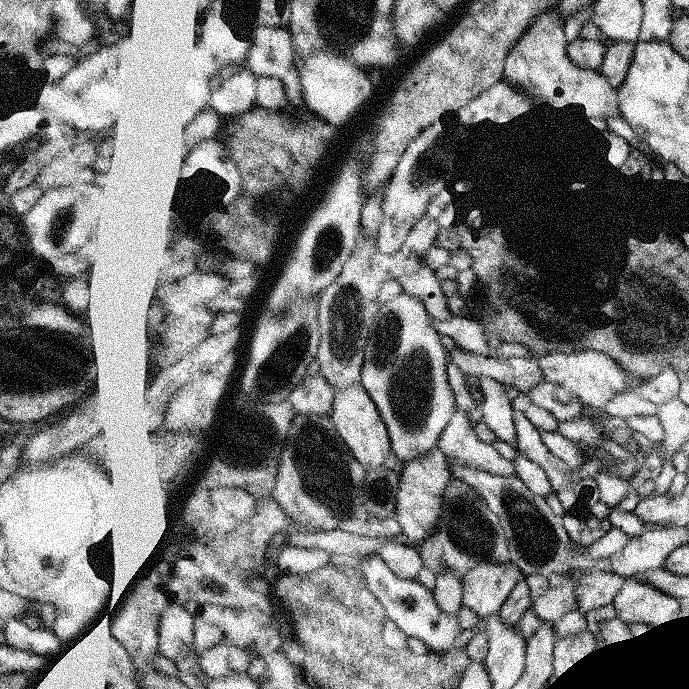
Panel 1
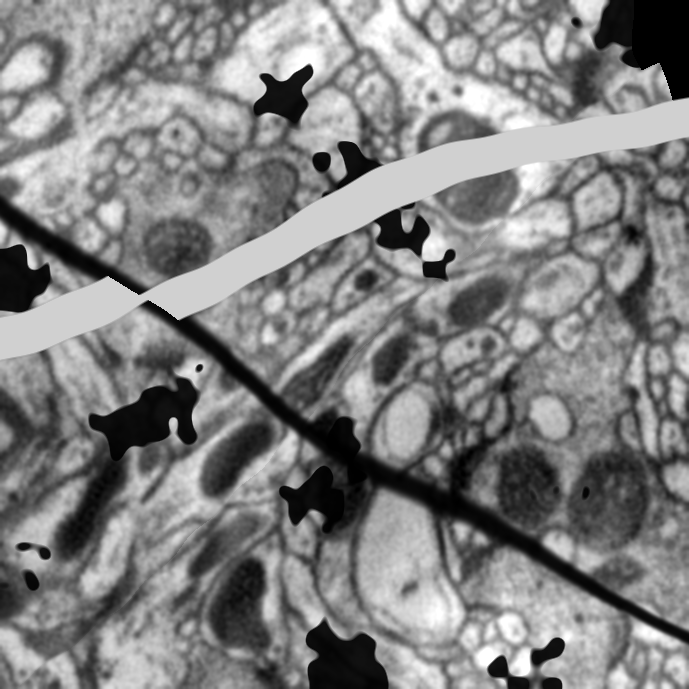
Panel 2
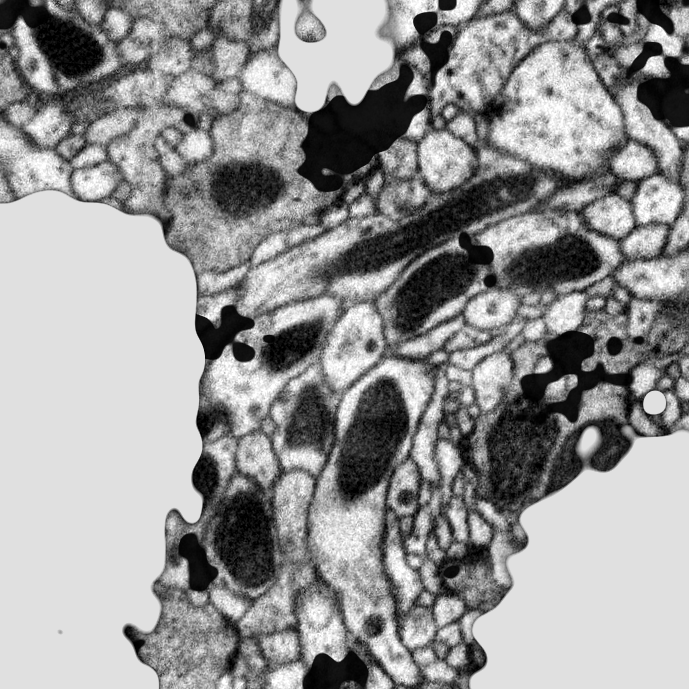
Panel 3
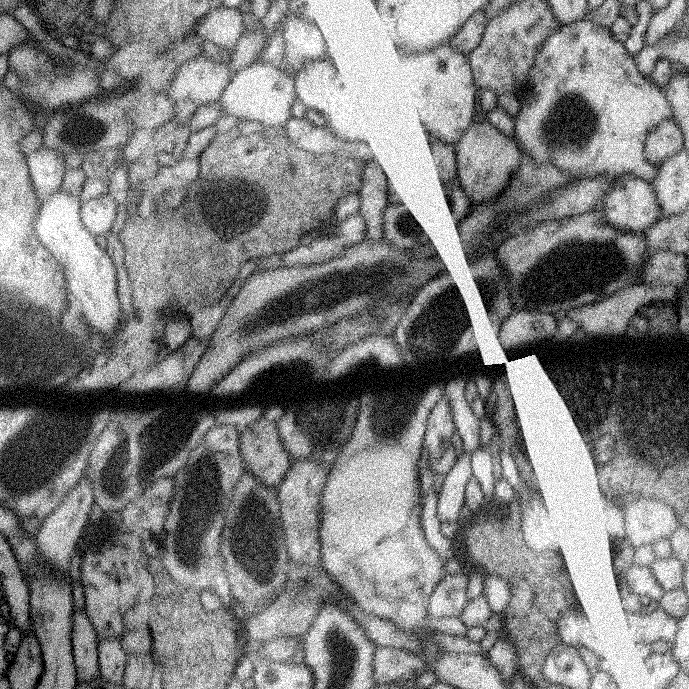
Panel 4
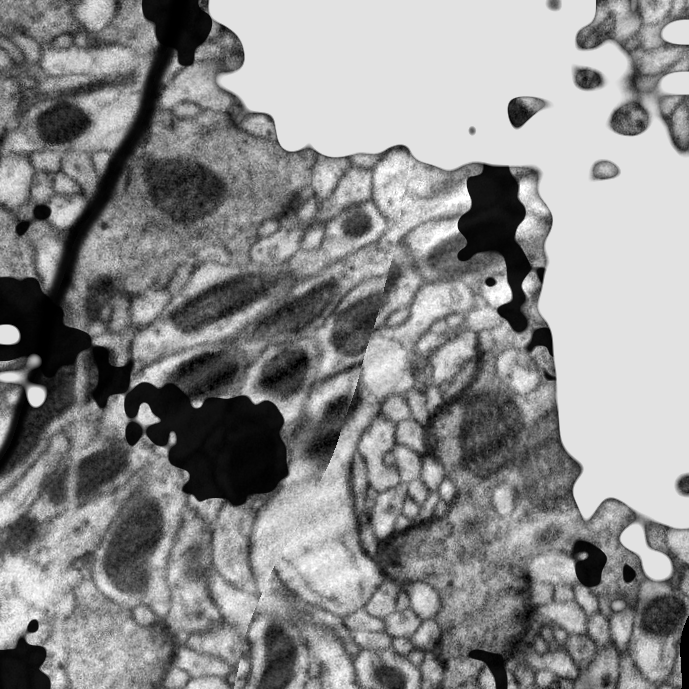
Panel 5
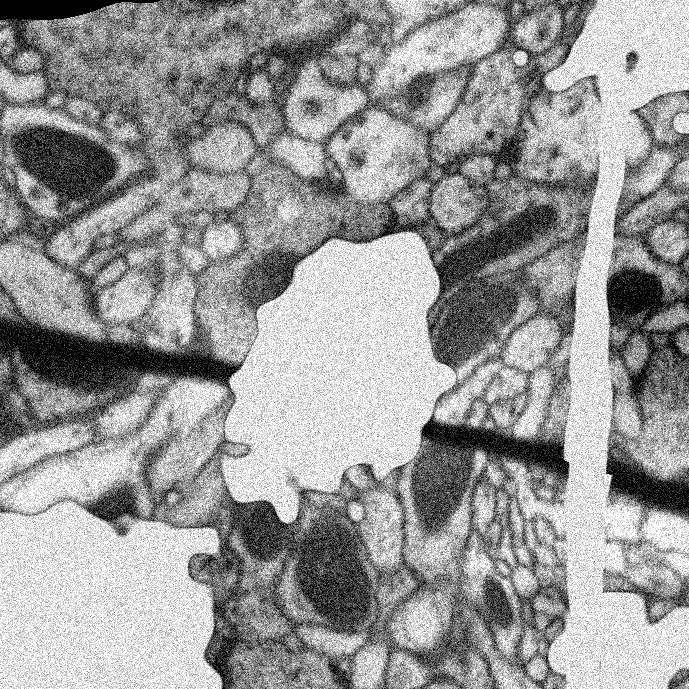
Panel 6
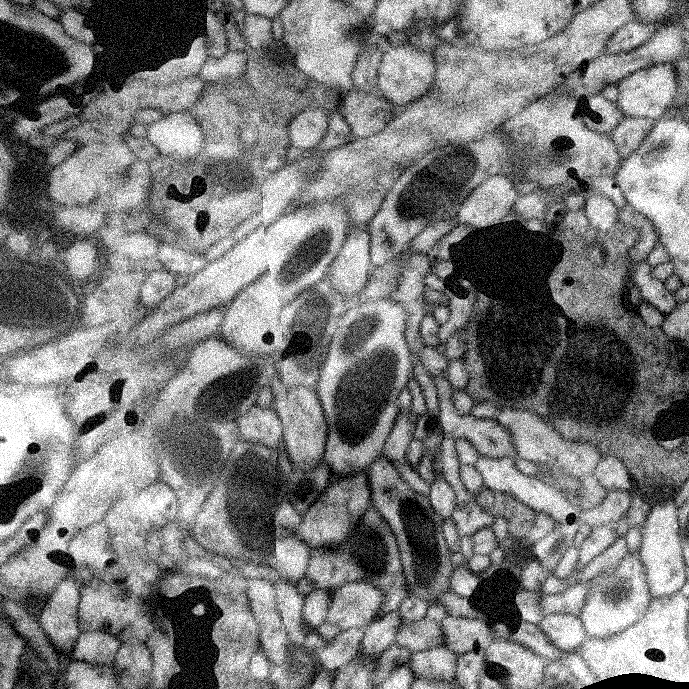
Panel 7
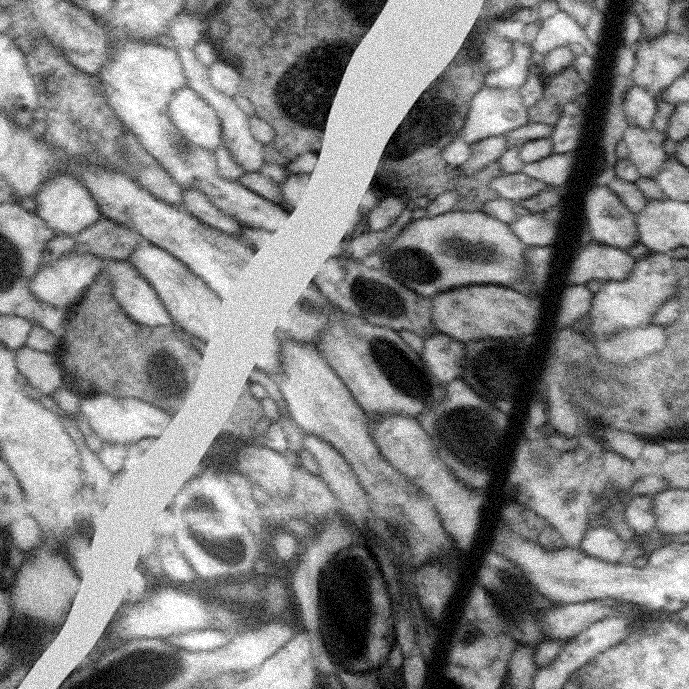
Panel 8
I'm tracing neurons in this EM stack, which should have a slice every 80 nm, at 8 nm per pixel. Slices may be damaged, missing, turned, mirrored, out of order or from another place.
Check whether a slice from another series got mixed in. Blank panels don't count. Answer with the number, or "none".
none

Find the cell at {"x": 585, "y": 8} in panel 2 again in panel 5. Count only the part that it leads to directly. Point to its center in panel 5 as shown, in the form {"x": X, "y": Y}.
{"x": 656, "y": 4}

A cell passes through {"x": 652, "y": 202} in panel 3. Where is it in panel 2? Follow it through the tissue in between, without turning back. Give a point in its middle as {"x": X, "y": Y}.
{"x": 600, "y": 201}

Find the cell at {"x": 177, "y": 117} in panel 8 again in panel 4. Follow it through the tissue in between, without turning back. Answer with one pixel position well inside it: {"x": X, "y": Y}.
{"x": 374, "y": 504}

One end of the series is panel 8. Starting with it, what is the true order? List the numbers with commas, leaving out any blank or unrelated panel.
8, 1, 7, 6, 3, 4, 5, 2

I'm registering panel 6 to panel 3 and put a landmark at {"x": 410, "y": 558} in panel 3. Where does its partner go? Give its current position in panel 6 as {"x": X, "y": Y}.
{"x": 502, "y": 565}

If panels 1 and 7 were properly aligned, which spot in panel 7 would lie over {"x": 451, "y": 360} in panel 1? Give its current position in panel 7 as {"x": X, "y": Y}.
{"x": 410, "y": 381}

